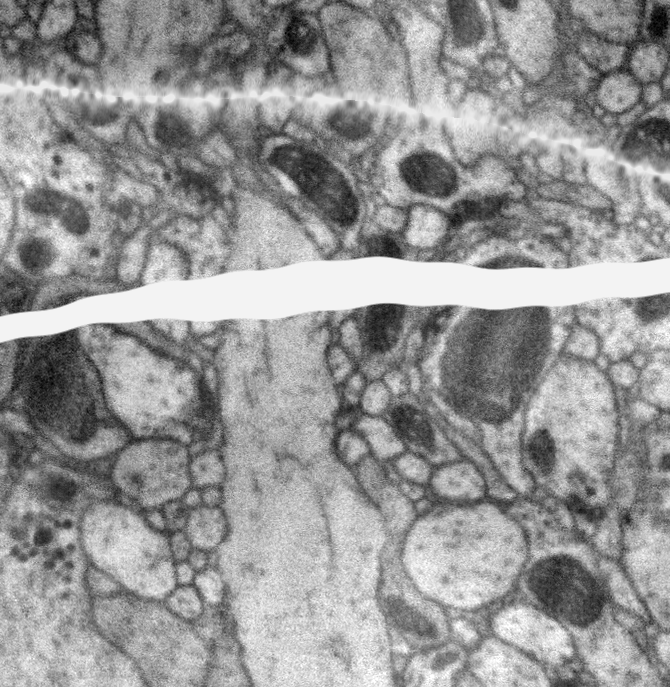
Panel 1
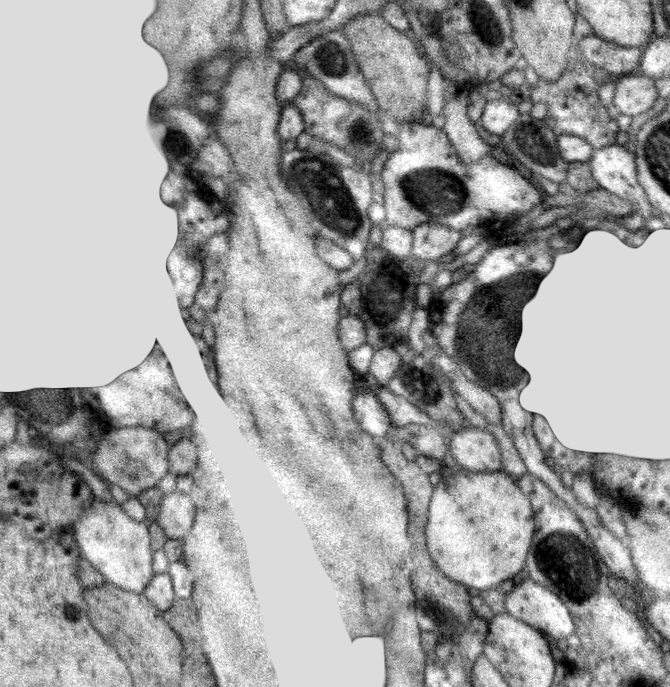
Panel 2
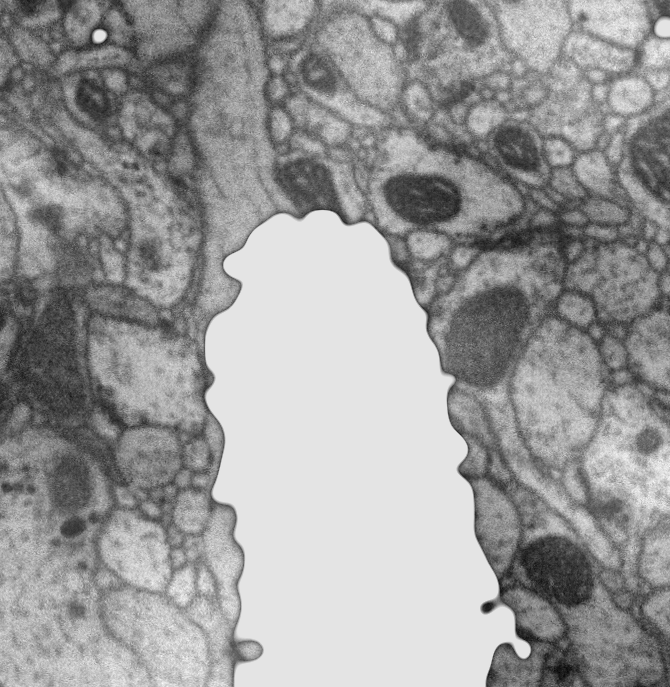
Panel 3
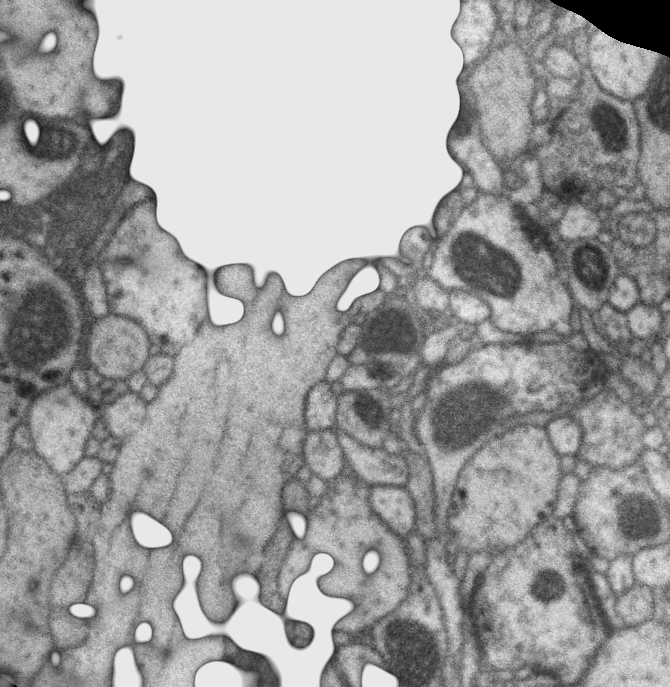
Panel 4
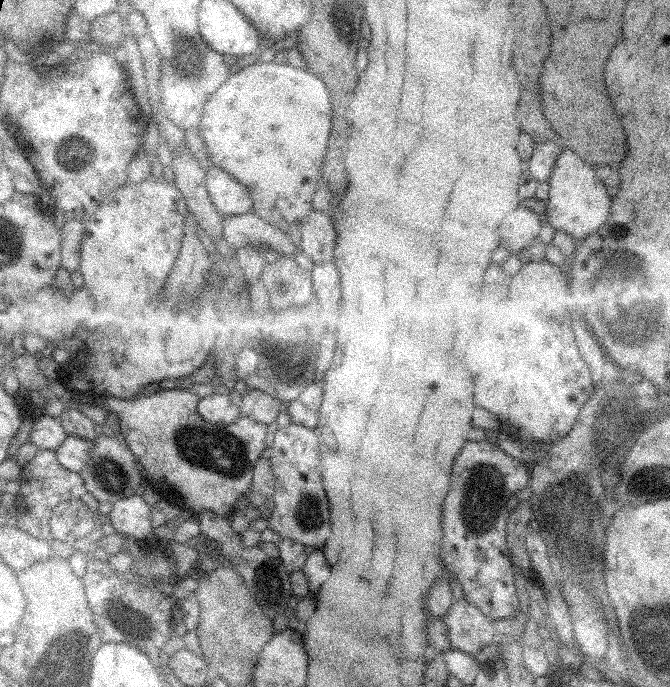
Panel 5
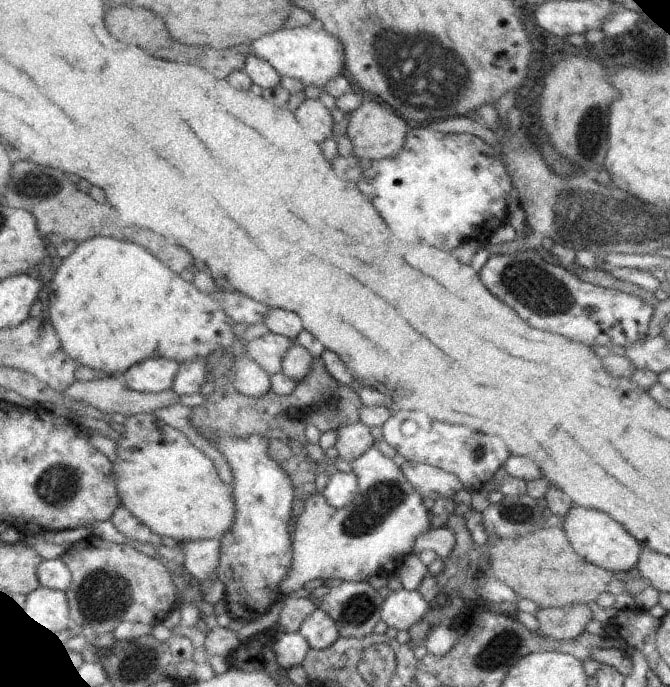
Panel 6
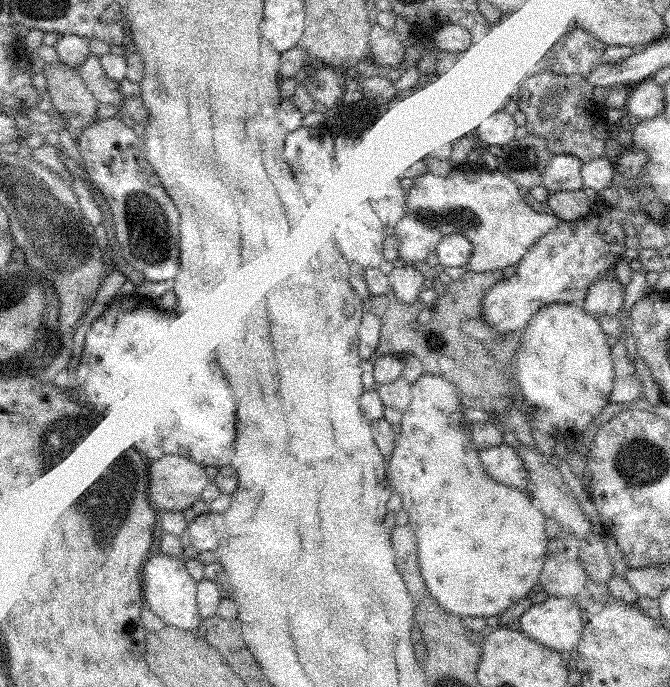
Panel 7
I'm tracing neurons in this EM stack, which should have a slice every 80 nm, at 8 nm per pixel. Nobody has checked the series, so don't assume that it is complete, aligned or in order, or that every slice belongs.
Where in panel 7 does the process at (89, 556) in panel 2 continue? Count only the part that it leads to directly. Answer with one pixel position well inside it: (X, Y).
(168, 589)

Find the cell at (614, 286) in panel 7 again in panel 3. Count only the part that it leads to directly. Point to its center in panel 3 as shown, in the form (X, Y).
(577, 309)

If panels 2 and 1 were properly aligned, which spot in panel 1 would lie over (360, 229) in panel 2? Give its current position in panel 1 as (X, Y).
(357, 210)

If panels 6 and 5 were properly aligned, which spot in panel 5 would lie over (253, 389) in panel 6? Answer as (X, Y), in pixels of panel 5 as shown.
(251, 290)

